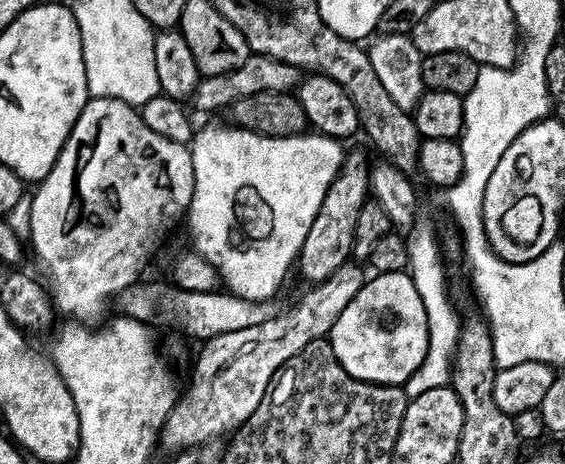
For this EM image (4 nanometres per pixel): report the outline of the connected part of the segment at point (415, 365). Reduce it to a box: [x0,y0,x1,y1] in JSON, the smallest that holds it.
[327,270,429,387]

